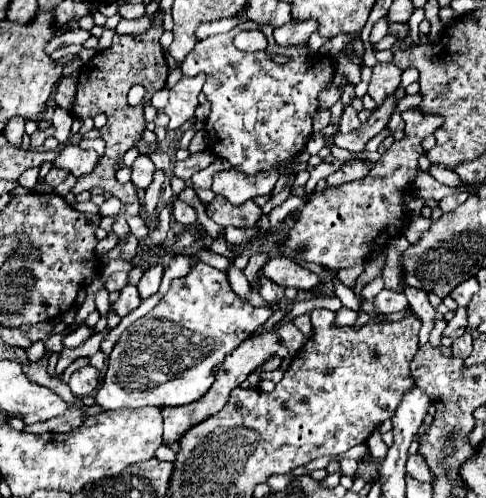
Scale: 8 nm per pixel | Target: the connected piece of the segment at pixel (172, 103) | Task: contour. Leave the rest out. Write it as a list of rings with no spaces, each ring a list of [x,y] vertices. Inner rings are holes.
[[[205,75],[197,77],[181,77],[179,83],[169,91],[169,103],[163,109],[165,115],[169,115],[169,129],[179,129],[189,117],[195,115],[195,109],[199,105],[197,97],[201,93],[201,87],[205,83]]]

